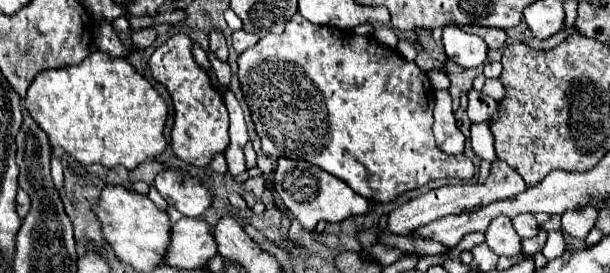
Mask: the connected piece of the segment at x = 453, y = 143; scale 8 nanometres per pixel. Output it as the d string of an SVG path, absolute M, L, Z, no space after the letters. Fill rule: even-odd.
M447 90L435 92L435 122L433 122L433 134L437 138L439 150L445 154L461 154L465 136L457 128L453 110L451 110L451 96Z

